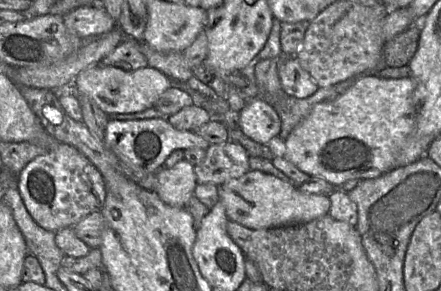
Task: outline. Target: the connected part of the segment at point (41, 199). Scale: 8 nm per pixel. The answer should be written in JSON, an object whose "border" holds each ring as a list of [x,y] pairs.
{"border":[[[59,143],[34,158],[17,175],[16,180],[21,198],[33,220],[51,232],[73,227],[90,213],[101,212],[106,198],[101,173],[84,154],[66,143]]]}

